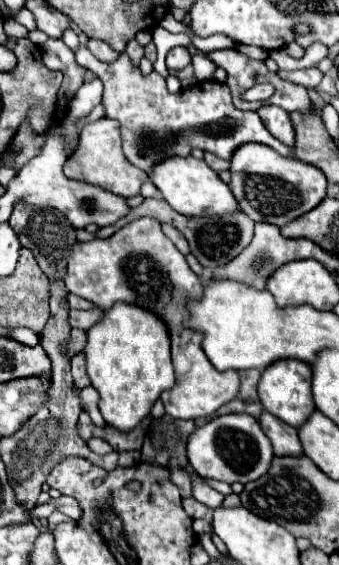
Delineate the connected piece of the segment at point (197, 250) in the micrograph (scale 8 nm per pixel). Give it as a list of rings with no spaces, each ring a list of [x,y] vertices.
[[[146,198],[138,208],[130,208],[130,212],[120,218],[118,222],[114,222],[112,226],[104,226],[96,232],[96,238],[108,238],[114,232],[118,232],[122,226],[126,226],[128,222],[142,218],[142,216],[150,216],[156,218],[158,222],[166,222],[172,224],[174,228],[178,228],[184,238],[190,244],[190,252],[196,256],[196,260],[206,268],[206,270],[214,270],[220,266],[226,266],[230,260],[234,260],[240,250],[244,250],[254,236],[254,222],[244,214],[244,212],[234,212],[234,214],[224,214],[224,216],[182,216],[176,210],[170,208],[170,204],[162,198]]]

